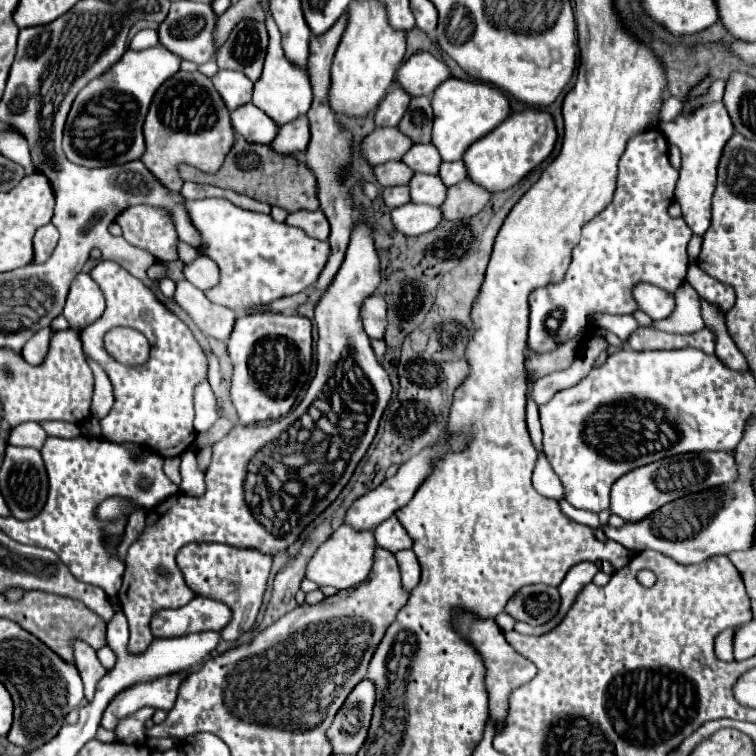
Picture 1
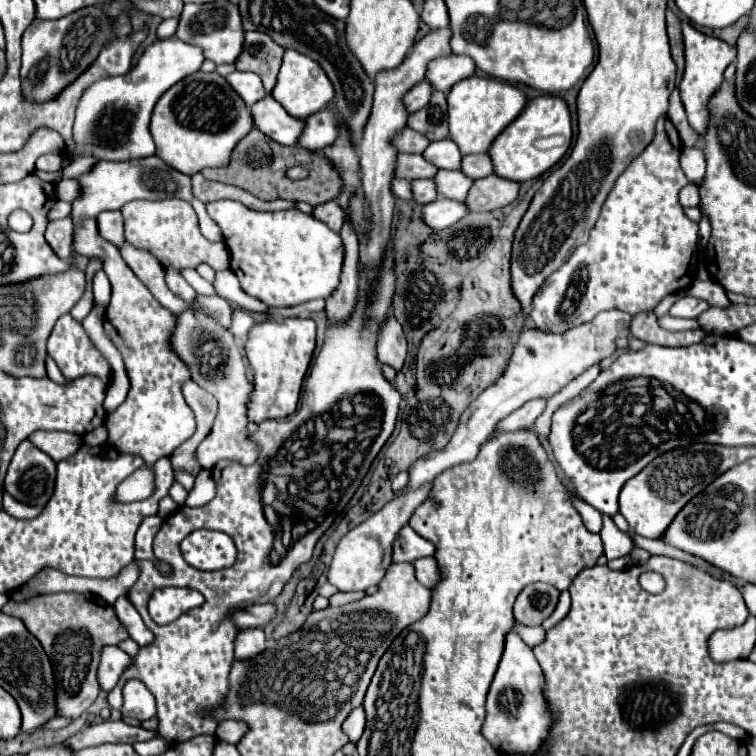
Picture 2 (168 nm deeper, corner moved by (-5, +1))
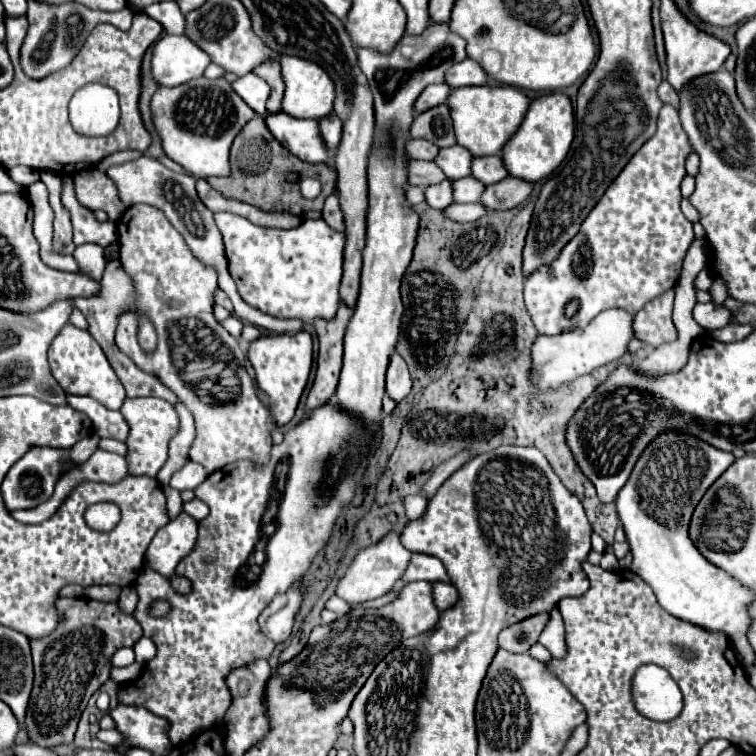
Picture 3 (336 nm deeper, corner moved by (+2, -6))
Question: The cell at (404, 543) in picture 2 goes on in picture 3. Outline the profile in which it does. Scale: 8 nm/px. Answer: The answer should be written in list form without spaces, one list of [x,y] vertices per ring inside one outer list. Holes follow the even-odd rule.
[[[412,554],[412,562],[402,578],[404,582],[414,582],[414,580],[428,580],[428,582],[444,582],[450,584],[448,572],[444,564],[434,558],[434,556],[424,556],[424,554]]]

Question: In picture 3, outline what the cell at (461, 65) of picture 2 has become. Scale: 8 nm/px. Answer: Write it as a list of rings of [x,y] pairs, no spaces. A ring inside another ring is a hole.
[[[466,58],[458,64],[454,64],[448,72],[446,72],[446,82],[452,88],[460,88],[460,86],[486,86],[488,84],[488,74],[480,68],[480,64],[472,58]]]

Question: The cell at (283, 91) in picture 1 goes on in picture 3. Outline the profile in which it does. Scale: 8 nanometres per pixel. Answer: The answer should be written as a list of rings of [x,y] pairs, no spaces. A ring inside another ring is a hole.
[[[282,56],[280,64],[282,64],[284,82],[286,82],[282,110],[286,114],[294,116],[294,118],[314,118],[314,120],[326,118],[332,112],[334,94],[336,94],[334,82],[326,74],[326,70],[312,60],[304,60],[304,58],[298,58],[298,56]]]

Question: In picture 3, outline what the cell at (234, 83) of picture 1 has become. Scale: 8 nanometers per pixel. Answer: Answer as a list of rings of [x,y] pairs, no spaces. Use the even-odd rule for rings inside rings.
[[[246,74],[232,84],[234,92],[256,112],[266,114],[266,100],[270,96],[270,86],[256,74]]]

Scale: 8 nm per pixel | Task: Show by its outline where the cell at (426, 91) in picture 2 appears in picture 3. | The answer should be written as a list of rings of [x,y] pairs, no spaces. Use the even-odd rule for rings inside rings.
[[[444,82],[444,84],[430,84],[430,86],[418,96],[418,100],[416,100],[416,104],[414,104],[414,110],[416,110],[416,112],[424,112],[424,110],[428,110],[428,108],[440,106],[440,104],[444,104],[444,102],[448,100],[450,92],[452,92],[452,86],[446,86],[446,82]]]

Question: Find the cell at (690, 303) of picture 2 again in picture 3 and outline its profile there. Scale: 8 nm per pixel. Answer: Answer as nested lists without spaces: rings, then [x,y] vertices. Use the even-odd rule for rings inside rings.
[[[696,304],[694,306],[694,320],[706,328],[706,330],[716,330],[716,328],[724,328],[732,322],[734,314],[724,308],[724,306],[716,306],[716,304]]]

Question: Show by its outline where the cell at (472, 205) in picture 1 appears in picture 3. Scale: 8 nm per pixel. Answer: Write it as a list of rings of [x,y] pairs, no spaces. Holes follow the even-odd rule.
[[[508,176],[498,184],[486,186],[486,194],[482,194],[482,204],[490,210],[510,210],[522,204],[530,196],[532,188],[532,182]]]

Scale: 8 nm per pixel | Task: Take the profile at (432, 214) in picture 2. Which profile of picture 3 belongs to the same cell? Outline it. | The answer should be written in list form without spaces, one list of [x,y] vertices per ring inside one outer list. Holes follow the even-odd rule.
[[[454,204],[446,208],[446,214],[450,214],[450,218],[458,220],[458,222],[474,222],[478,218],[482,218],[488,212],[488,208],[484,204]]]

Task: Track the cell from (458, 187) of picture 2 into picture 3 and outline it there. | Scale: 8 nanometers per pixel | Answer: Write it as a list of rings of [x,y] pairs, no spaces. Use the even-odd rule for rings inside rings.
[[[474,176],[454,180],[454,200],[456,202],[480,202],[484,188],[486,184],[482,184]]]

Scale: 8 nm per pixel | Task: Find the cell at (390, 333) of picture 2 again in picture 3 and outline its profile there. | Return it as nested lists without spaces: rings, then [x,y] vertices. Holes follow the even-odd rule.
[[[394,352],[386,374],[386,394],[394,402],[402,402],[410,394],[410,390],[412,390],[412,378],[406,368],[406,362],[402,362],[402,356]]]

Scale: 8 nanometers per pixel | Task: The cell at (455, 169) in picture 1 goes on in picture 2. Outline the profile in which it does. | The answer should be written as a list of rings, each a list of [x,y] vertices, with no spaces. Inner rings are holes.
[[[465,155],[461,161],[461,171],[471,179],[481,179],[493,173],[489,155]]]

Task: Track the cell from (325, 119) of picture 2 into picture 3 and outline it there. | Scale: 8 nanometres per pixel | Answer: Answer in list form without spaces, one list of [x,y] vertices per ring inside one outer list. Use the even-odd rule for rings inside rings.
[[[330,114],[328,118],[320,120],[320,130],[322,138],[326,138],[326,146],[330,150],[336,150],[342,140],[342,120],[336,114]]]

